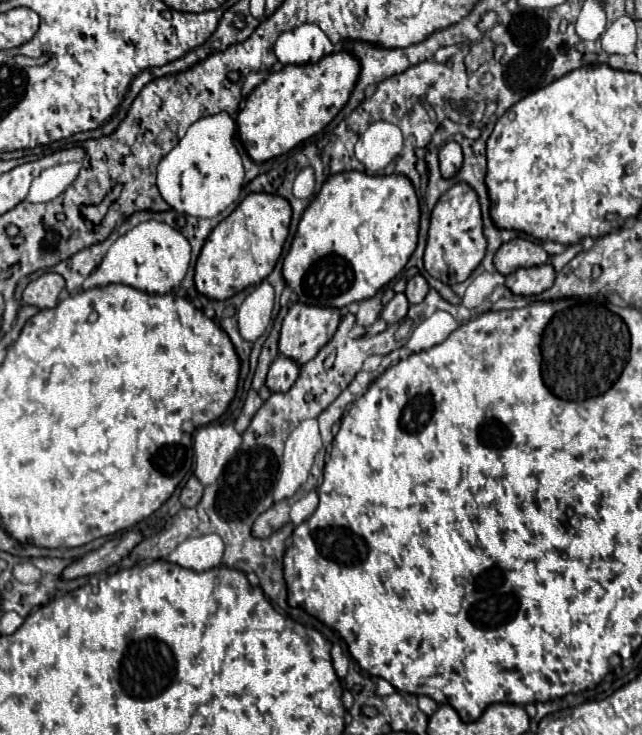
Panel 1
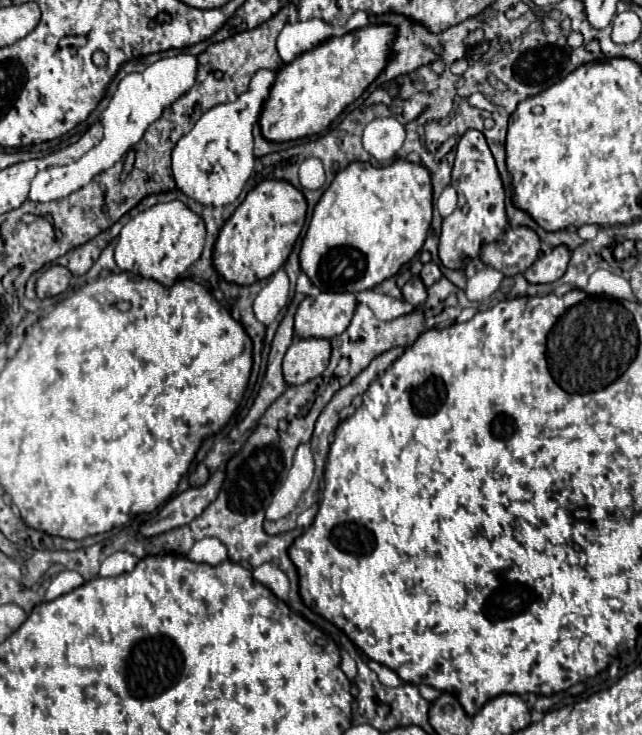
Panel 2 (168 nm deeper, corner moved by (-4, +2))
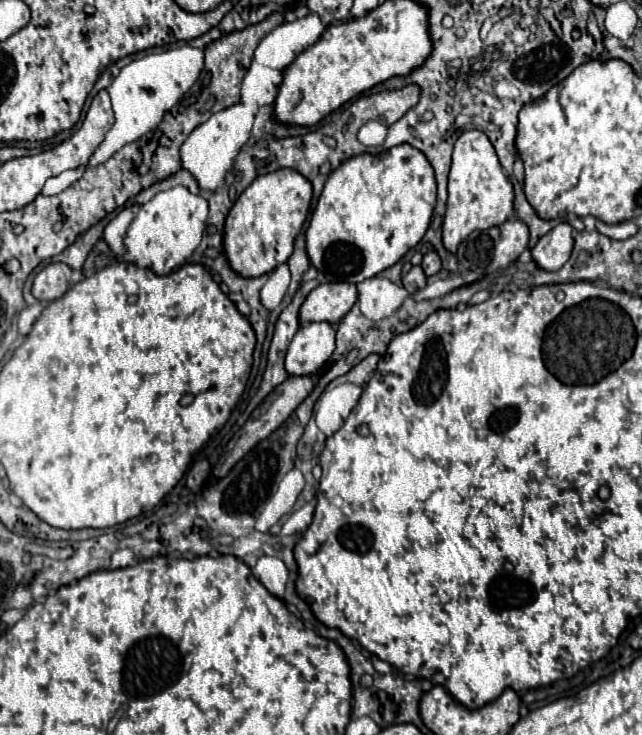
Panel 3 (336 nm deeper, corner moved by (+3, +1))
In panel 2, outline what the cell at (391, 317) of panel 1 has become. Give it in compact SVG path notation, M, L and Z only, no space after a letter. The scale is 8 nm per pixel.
M413 276L401 290L403 290L403 298L415 306L419 306L427 300L427 288L419 276Z

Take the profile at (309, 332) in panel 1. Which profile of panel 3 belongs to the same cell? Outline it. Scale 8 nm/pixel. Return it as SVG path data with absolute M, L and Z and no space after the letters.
M322 283L312 289L300 307L300 323L328 321L336 327L356 303L356 295L356 285L352 283Z

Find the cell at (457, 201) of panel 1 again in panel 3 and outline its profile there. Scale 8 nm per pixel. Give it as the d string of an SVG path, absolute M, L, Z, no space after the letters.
M464 131L456 143L452 153L452 165L448 175L448 201L446 215L442 223L442 243L446 251L456 255L456 249L468 233L476 229L490 229L492 225L500 225L514 215L514 189L510 179L504 175L502 165L498 163L496 151L488 137L482 131Z

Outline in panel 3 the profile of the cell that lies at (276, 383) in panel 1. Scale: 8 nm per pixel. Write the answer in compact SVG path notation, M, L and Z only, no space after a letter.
M306 323L288 345L284 367L288 375L316 373L334 351L334 327L330 323Z

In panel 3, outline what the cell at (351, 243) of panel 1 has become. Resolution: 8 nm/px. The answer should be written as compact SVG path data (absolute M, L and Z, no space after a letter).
M410 145L380 155L356 155L326 179L306 229L310 265L328 283L362 283L398 263L416 247L432 219L436 179L428 159Z

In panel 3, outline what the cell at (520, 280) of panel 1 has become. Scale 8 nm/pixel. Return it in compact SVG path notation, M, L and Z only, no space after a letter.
M560 223L550 233L546 233L536 243L536 247L530 249L530 253L532 253L532 261L538 265L538 269L558 271L570 259L572 247L574 247L572 227L568 223Z

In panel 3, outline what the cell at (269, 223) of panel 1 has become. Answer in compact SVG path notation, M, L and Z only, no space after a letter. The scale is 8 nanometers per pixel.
M278 169L254 179L234 201L224 223L224 255L240 277L260 277L288 261L294 237L302 229L312 199L312 185L294 169Z

